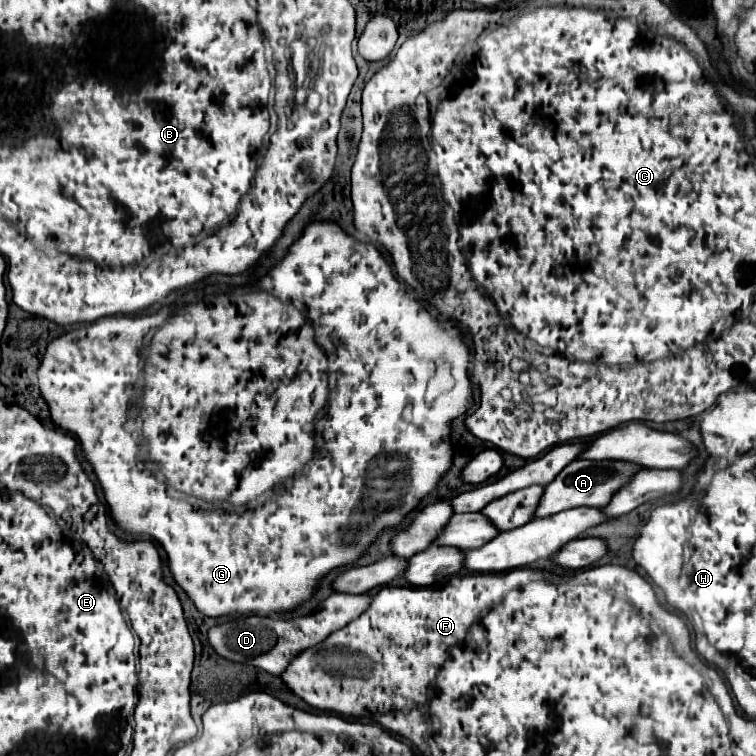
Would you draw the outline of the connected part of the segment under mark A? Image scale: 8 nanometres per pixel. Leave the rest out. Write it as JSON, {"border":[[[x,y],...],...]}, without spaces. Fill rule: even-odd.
{"border":[[[573,461],[549,485],[545,485],[545,493],[535,509],[535,517],[551,517],[577,507],[603,507],[635,471],[639,471],[639,467],[621,461]]]}

